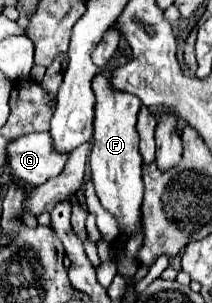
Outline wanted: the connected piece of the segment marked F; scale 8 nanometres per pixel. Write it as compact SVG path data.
M99 72L93 80L93 92L95 92L95 134L93 134L93 148L89 154L89 164L93 172L93 184L97 190L97 196L105 210L109 210L117 222L119 230L127 232L127 250L123 256L119 256L117 270L121 276L131 278L135 274L137 266L137 252L141 248L143 236L141 236L141 198L143 198L143 182L141 182L141 154L139 154L139 134L135 130L137 124L137 112L141 108L141 100L129 92L115 90L111 86L109 76Z

